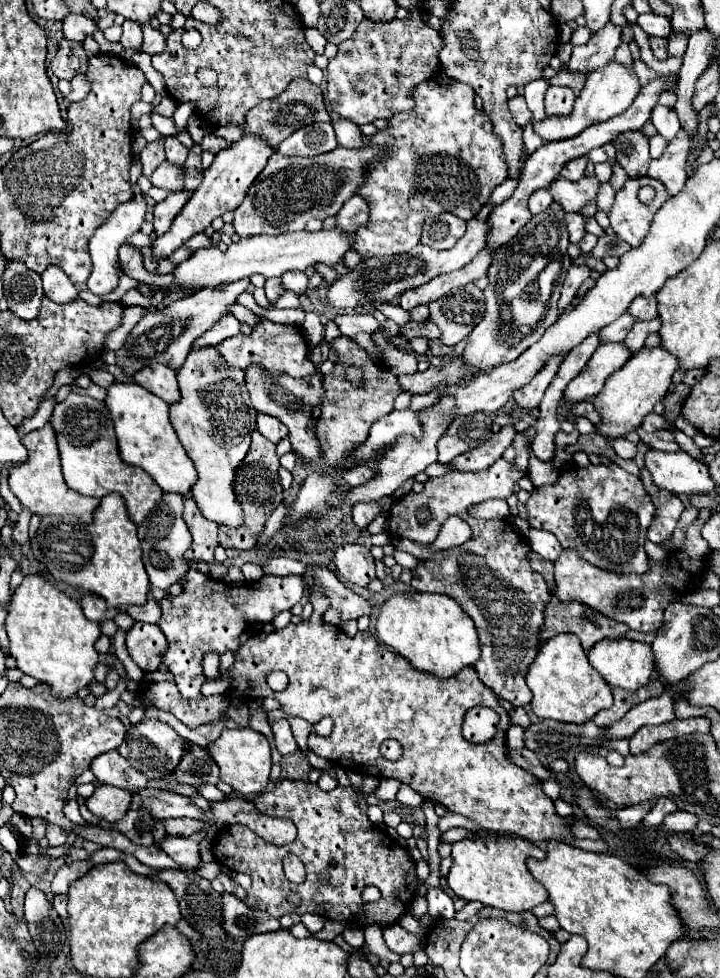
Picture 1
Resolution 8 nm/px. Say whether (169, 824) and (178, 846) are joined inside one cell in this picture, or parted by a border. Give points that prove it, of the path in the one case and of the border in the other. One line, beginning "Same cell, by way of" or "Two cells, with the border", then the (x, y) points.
Two cells, with the border (167, 834), (176, 837), (189, 837), (190, 835), (193, 835), (196, 831), (204, 830)

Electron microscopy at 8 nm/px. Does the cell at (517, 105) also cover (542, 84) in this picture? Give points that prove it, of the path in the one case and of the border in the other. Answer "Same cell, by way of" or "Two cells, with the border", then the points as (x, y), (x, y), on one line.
Two cells, with the border (523, 95), (524, 99), (526, 100), (528, 109), (530, 109), (530, 111), (533, 113), (534, 121)

